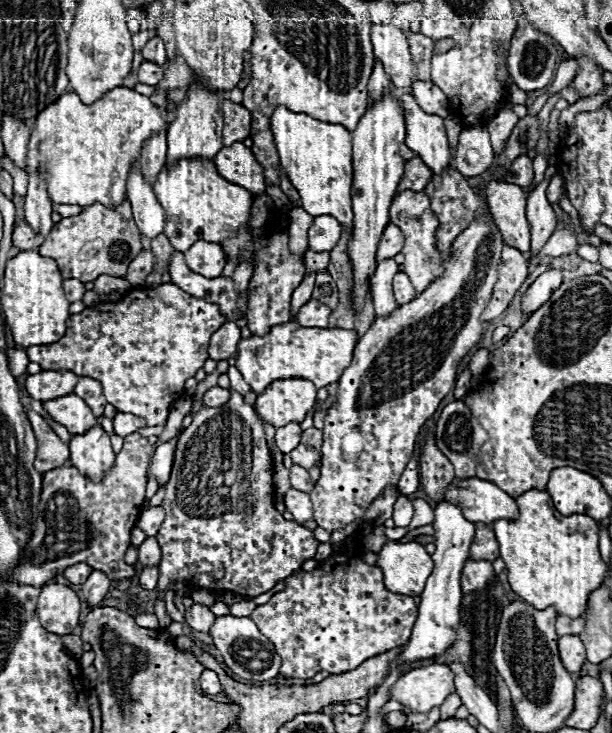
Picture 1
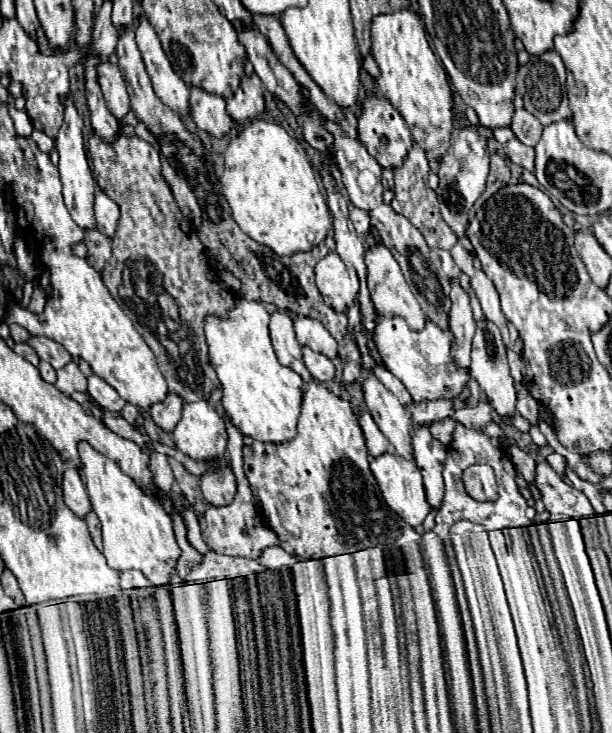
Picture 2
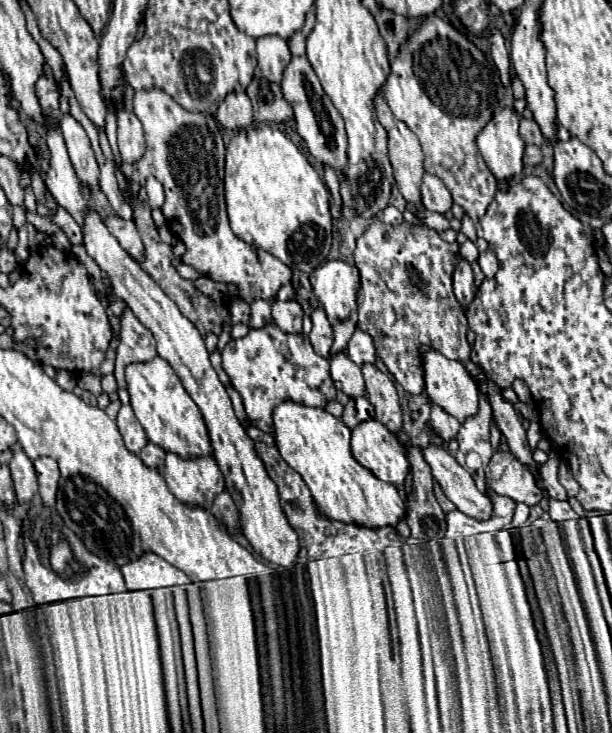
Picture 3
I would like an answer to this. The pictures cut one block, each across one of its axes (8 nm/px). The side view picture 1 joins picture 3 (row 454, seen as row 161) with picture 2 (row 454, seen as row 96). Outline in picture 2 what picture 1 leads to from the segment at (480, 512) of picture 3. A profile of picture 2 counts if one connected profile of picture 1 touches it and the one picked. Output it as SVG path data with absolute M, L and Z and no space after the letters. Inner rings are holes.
M368 376L362 382L364 390L364 402L368 410L372 412L374 422L382 430L382 434L390 440L390 444L396 448L396 452L408 460L412 460L412 416L410 410L406 410L400 400L388 392L382 382L376 376Z

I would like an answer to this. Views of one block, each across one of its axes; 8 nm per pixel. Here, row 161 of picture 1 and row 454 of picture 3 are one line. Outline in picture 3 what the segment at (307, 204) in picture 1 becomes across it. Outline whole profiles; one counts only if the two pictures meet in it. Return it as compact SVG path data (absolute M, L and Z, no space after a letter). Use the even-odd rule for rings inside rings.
M292 400L276 404L272 418L280 456L302 476L318 510L326 518L370 528L398 524L404 516L404 502L398 496L398 490L392 484L374 478L370 470L354 460L350 452L350 428L340 418L334 418L324 408L308 408Z

